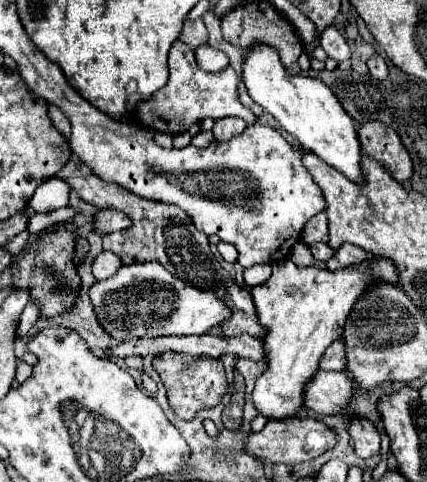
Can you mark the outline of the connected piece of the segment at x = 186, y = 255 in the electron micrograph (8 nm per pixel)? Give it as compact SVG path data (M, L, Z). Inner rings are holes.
M70 157L70 161L56 173L58 179L66 181L74 193L78 193L80 199L86 203L98 207L98 209L116 209L122 211L130 217L132 225L120 233L108 233L104 237L104 249L114 251L124 265L130 263L146 263L146 261L160 261L174 277L186 281L188 285L194 285L198 289L210 289L214 295L218 295L228 309L232 309L232 315L220 325L224 337L236 337L236 335L250 335L250 337L262 337L266 331L260 327L252 295L244 287L236 285L232 277L222 269L222 265L216 261L214 253L210 251L208 237L200 233L194 223L190 221L188 213L182 211L176 205L154 201L154 199L144 199L128 189L122 189L122 185L106 183L78 159Z

